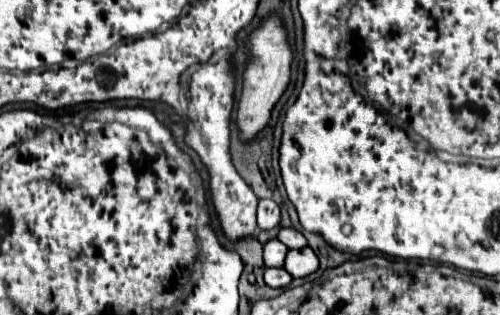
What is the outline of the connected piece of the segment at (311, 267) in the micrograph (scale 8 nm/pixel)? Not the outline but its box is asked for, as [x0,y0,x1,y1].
[285,246,319,278]

